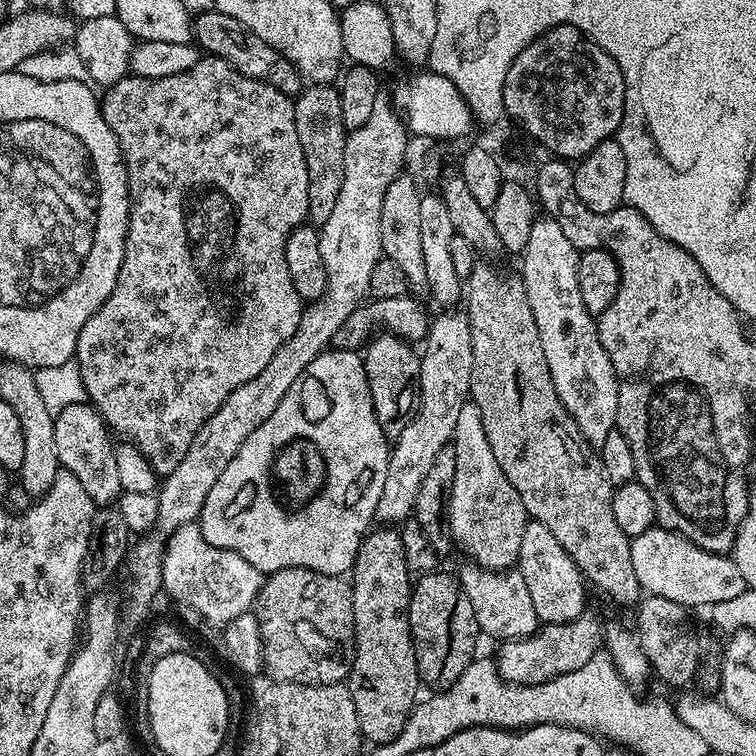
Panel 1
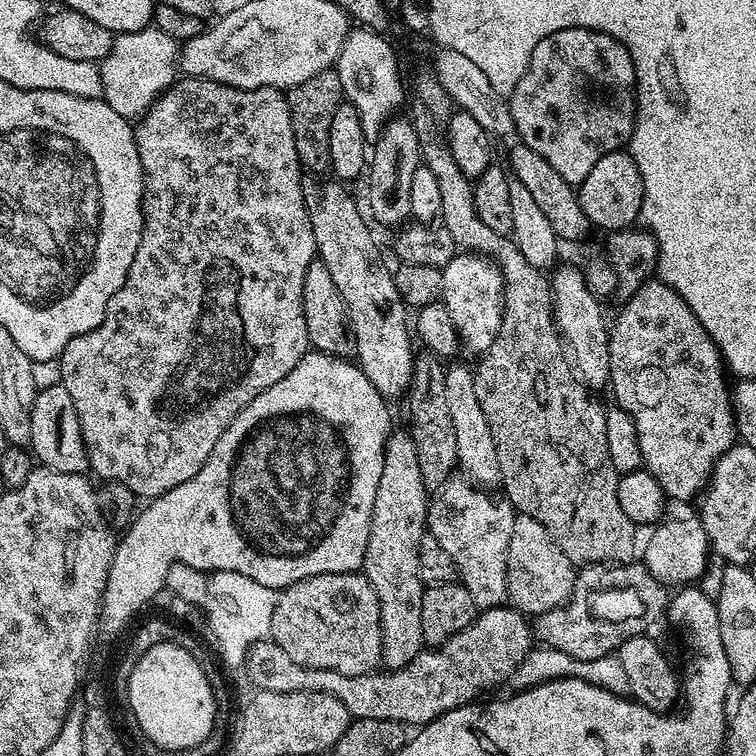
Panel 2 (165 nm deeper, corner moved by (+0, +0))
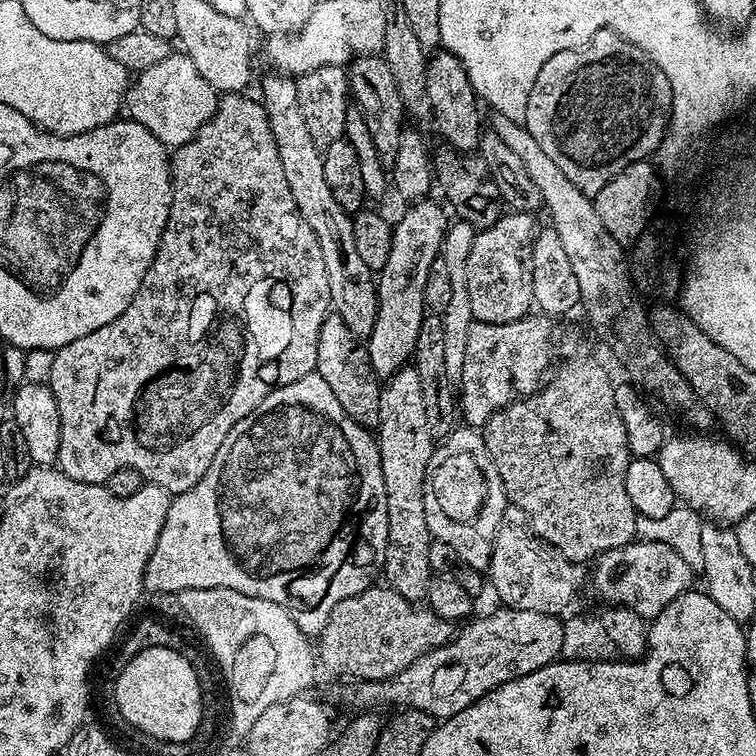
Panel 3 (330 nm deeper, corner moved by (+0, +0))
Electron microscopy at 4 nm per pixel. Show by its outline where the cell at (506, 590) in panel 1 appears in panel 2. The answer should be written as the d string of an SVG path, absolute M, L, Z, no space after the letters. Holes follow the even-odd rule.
M453 478L444 484L435 493L434 499L428 505L427 531L438 538L442 550L454 558L454 566L459 583L466 590L470 590L470 598L474 598L477 609L501 607L508 600L508 587L506 586L506 550L510 542L510 534L514 531L514 522L517 511L507 502L499 504L487 496L487 491L481 490L477 485L464 478Z

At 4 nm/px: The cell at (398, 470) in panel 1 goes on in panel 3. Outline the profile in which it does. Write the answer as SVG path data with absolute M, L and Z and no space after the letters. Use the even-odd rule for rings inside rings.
M509 211L489 228L481 228L466 258L466 294L470 294L473 320L482 322L514 322L533 307L532 240L538 224L527 212Z

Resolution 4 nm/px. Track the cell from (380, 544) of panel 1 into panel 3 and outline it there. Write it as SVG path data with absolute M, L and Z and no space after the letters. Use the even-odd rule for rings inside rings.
M415 367L400 368L380 389L378 443L388 519L388 545L382 576L383 579L388 579L385 580L387 587L402 594L402 598L420 602L427 597L428 583L434 575L430 566L430 546L433 539L426 526L424 505L426 470L432 457L434 441L430 426L426 426L426 401L422 399L422 382Z

